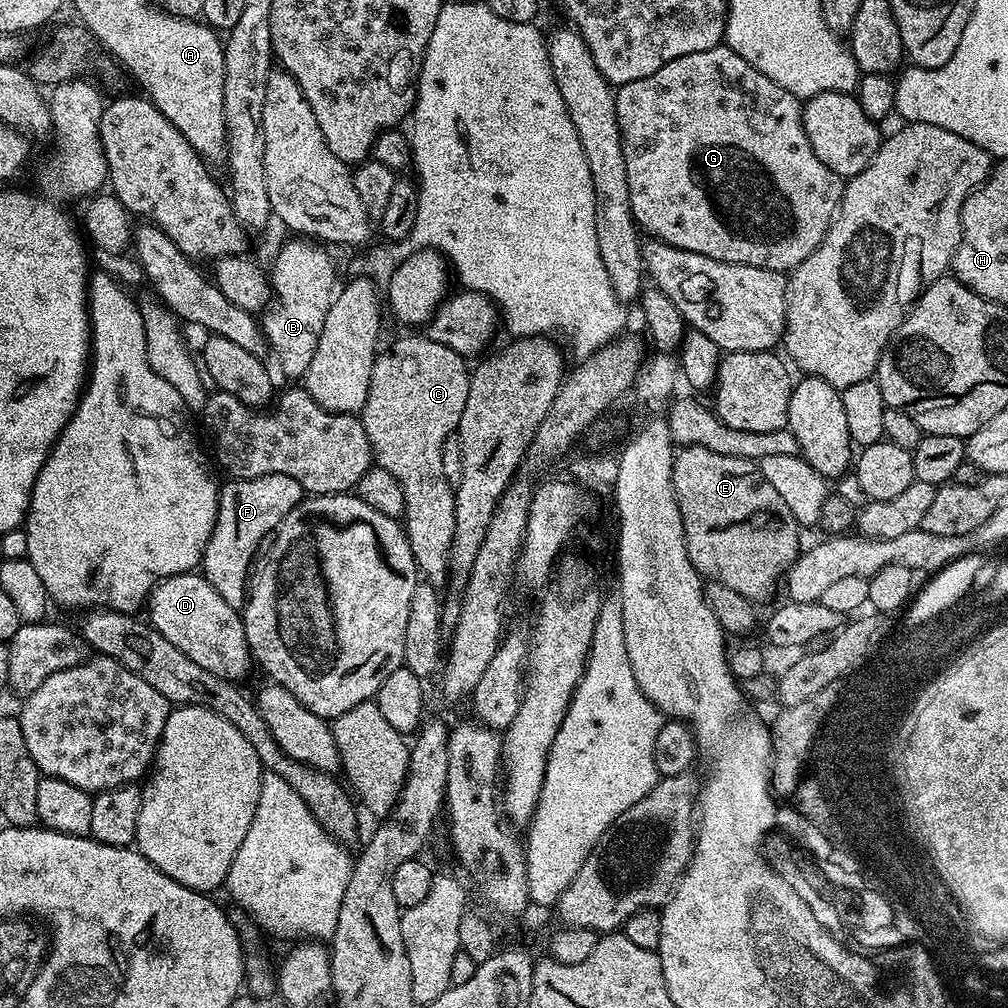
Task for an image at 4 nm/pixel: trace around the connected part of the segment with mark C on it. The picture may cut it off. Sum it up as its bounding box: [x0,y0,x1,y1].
[358,334,470,586]

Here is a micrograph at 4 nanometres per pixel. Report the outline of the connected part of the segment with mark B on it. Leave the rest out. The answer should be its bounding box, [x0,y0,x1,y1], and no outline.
[262,238,337,378]

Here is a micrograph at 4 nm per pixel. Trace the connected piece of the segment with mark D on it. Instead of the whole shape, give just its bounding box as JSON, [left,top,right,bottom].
[146,571,254,682]

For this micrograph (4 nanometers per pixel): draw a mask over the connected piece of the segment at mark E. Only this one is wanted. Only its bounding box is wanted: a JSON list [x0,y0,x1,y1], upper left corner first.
[672,446,802,600]

